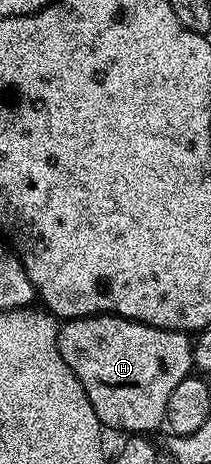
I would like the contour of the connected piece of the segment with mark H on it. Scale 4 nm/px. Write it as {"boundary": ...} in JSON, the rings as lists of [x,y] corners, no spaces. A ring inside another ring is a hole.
{"boundary":[[[97,315],[94,317],[74,317],[65,320],[60,325],[60,333],[56,337],[58,343],[58,351],[62,355],[62,359],[66,359],[66,367],[70,367],[70,371],[74,371],[74,375],[78,379],[78,383],[82,383],[82,387],[86,391],[86,395],[90,399],[90,407],[94,407],[94,411],[98,415],[101,426],[112,429],[121,429],[124,435],[152,435],[156,428],[164,425],[164,416],[166,415],[166,403],[170,400],[170,395],[174,392],[174,387],[178,387],[178,383],[182,383],[182,379],[186,379],[193,372],[192,367],[192,342],[193,338],[186,333],[180,333],[177,329],[159,329],[153,325],[143,325],[140,321],[131,321],[125,317],[117,317],[115,315]]]}

